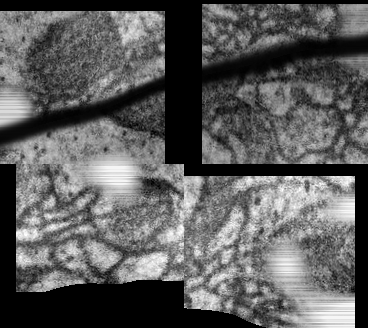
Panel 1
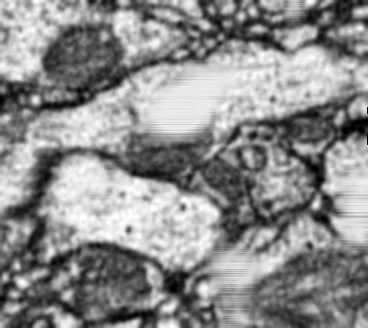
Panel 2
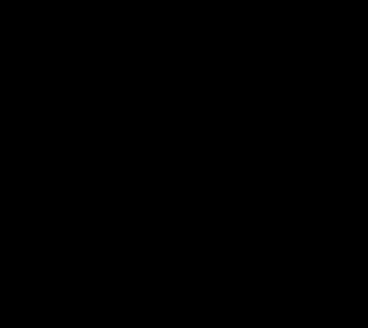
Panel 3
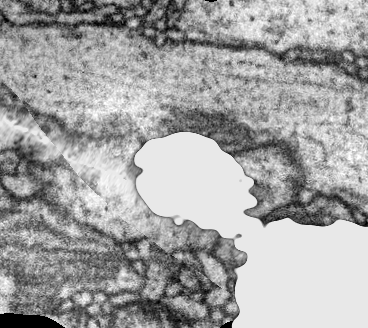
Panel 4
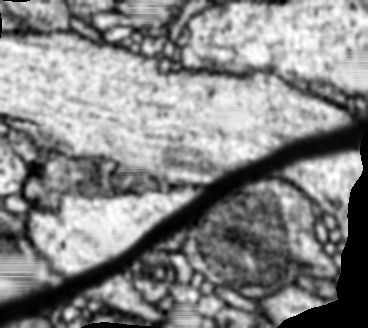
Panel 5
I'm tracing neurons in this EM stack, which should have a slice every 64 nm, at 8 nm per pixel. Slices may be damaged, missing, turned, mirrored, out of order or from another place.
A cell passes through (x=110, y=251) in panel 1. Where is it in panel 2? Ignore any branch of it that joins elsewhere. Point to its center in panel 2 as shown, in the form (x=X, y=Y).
(x=64, y=320)

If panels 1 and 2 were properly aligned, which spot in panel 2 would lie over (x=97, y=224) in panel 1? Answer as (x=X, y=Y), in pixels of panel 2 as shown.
(x=72, y=292)

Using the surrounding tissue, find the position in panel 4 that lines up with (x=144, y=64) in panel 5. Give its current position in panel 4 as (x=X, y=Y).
(x=139, y=41)

